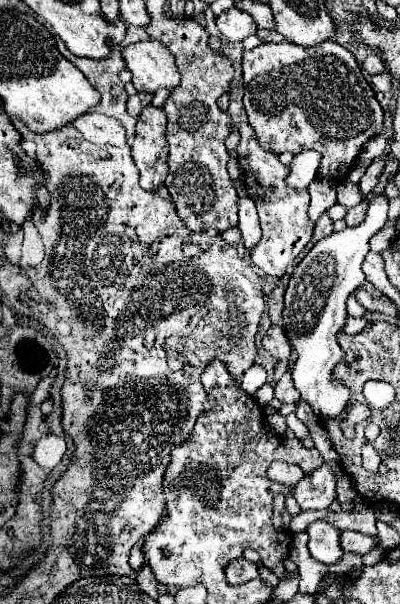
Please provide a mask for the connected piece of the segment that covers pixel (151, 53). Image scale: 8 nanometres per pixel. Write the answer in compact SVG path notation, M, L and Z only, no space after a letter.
M139 41L123 47L121 57L133 75L137 91L155 93L157 89L173 89L179 83L179 71L171 51L161 41Z

